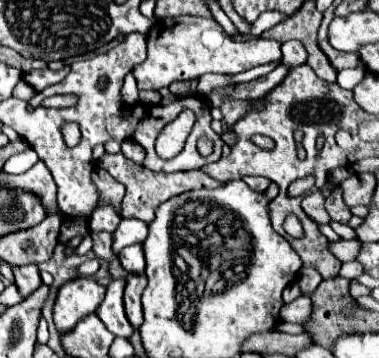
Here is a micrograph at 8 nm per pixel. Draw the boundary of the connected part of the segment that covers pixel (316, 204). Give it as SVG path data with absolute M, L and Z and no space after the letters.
M324 186L322 190L318 190L318 192L314 192L314 194L304 196L304 200L302 200L304 212L306 212L314 222L318 222L318 224L328 224L328 222L330 222L330 216L328 216L326 210L324 210L324 192L326 192L326 190L328 190L328 186Z

